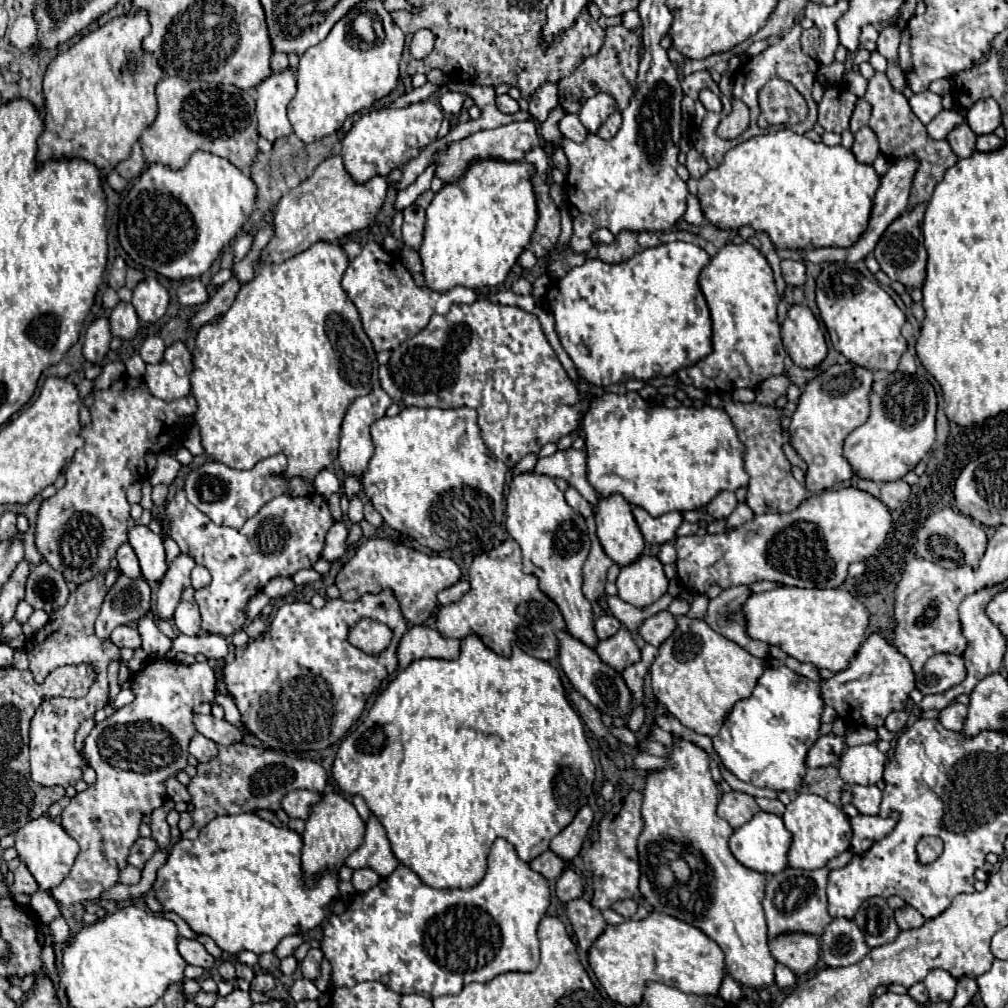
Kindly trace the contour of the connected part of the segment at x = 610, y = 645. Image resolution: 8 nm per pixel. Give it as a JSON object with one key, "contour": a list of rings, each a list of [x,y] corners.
{"contour":[[[620,628],[614,636],[600,640],[594,650],[600,656],[600,660],[610,668],[614,668],[616,672],[622,672],[624,668],[640,660],[640,650],[626,628]]]}

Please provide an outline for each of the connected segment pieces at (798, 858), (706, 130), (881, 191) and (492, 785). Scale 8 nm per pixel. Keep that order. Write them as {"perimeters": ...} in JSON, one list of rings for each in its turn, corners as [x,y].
{"perimeters":[[[[798,794],[796,800],[792,800],[786,806],[782,818],[784,826],[792,832],[792,844],[788,850],[788,868],[798,868],[798,870],[822,868],[830,858],[836,858],[850,846],[852,828],[848,824],[848,816],[820,796]]],[[[720,96],[722,100],[722,112],[708,112],[698,100],[696,100],[696,120],[694,120],[694,130],[692,130],[692,142],[698,152],[702,152],[710,164],[710,168],[716,168],[720,164],[720,156],[733,148],[737,142],[724,140],[716,134],[716,126],[722,118],[730,114],[730,98]]],[[[902,158],[902,160],[896,160],[890,166],[888,174],[880,182],[880,188],[876,190],[872,212],[870,212],[870,220],[868,220],[868,228],[862,232],[862,236],[858,238],[856,244],[852,244],[850,248],[816,248],[812,252],[802,250],[800,252],[802,260],[810,260],[810,262],[816,262],[816,264],[824,264],[824,262],[858,262],[858,260],[864,260],[874,250],[878,238],[890,226],[890,222],[894,222],[906,210],[906,206],[908,206],[908,194],[910,194],[910,184],[912,184],[912,176],[914,176],[916,168],[918,168],[916,158]]],[[[466,636],[462,640],[462,656],[458,660],[450,660],[450,662],[436,660],[436,658],[416,660],[402,674],[398,674],[396,680],[390,682],[390,686],[376,698],[368,716],[340,744],[336,760],[332,764],[332,778],[344,794],[362,796],[366,800],[370,812],[384,826],[396,860],[400,864],[408,866],[414,874],[418,874],[422,884],[426,884],[430,888],[462,888],[462,890],[466,890],[484,878],[486,856],[488,856],[488,850],[496,838],[506,838],[516,848],[516,854],[524,862],[530,862],[536,856],[540,856],[542,852],[546,852],[550,840],[558,832],[562,832],[562,828],[566,828],[570,824],[570,820],[576,816],[582,802],[586,800],[586,796],[592,794],[594,770],[596,768],[592,762],[590,746],[584,736],[582,720],[566,700],[558,670],[552,668],[544,660],[524,654],[518,646],[514,646],[512,658],[502,658],[502,656],[494,654],[490,648],[486,648],[478,636]]]]}

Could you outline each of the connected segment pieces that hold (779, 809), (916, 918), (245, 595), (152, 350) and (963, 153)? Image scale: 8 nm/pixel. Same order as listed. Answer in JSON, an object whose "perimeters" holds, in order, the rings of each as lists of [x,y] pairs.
{"perimeters":[[[[756,798],[758,806],[764,810],[764,812],[774,812],[774,814],[782,814],[784,812],[784,806],[782,802],[778,800],[766,800],[766,798]]],[[[904,906],[900,910],[894,912],[894,918],[896,918],[896,924],[900,930],[908,930],[908,928],[920,928],[924,924],[924,918],[922,914],[912,908],[912,906]]],[[[184,490],[176,492],[176,496],[166,504],[164,514],[168,516],[170,536],[180,546],[180,550],[186,552],[190,558],[194,558],[196,564],[206,566],[208,572],[212,574],[212,582],[204,588],[198,588],[194,598],[196,598],[196,604],[200,606],[202,630],[206,630],[210,634],[220,634],[220,636],[232,636],[234,632],[238,632],[246,626],[246,622],[248,622],[246,604],[268,584],[268,580],[272,580],[276,576],[294,576],[302,568],[312,568],[322,558],[322,550],[326,546],[324,538],[326,538],[328,530],[334,526],[328,502],[318,494],[310,494],[310,498],[308,496],[292,498],[292,496],[282,494],[282,496],[274,498],[270,504],[264,504],[256,516],[246,520],[246,524],[242,528],[216,526],[206,514],[202,514],[198,508],[194,508],[186,500]]],[[[152,336],[148,338],[142,348],[140,348],[140,356],[146,364],[160,364],[162,362],[162,356],[164,356],[164,350],[166,350],[166,344],[160,336]]],[[[962,124],[958,128],[954,128],[948,136],[948,144],[952,146],[954,154],[958,158],[966,158],[966,156],[972,156],[976,152],[974,144],[976,144],[976,134],[968,128],[968,124]]]]}

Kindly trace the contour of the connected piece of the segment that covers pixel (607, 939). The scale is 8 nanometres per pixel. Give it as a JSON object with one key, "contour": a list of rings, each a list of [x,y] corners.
{"contour":[[[652,912],[644,920],[608,926],[588,950],[588,964],[606,994],[622,1006],[638,1006],[646,980],[660,980],[690,994],[718,994],[724,978],[724,954],[698,928],[672,916]]]}

